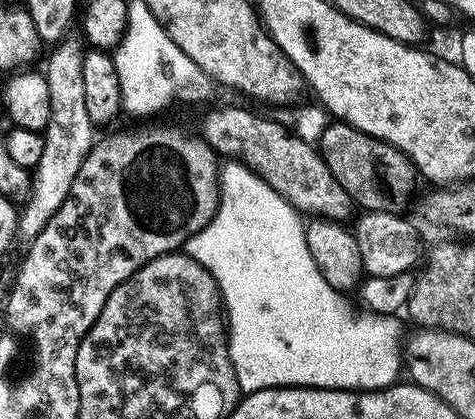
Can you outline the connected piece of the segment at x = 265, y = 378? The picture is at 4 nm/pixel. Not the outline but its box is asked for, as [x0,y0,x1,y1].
[184,160,404,393]

